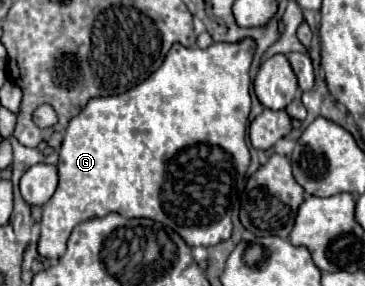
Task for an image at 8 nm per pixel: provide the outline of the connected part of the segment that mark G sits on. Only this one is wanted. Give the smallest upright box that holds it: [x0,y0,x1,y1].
[38,40,254,260]

